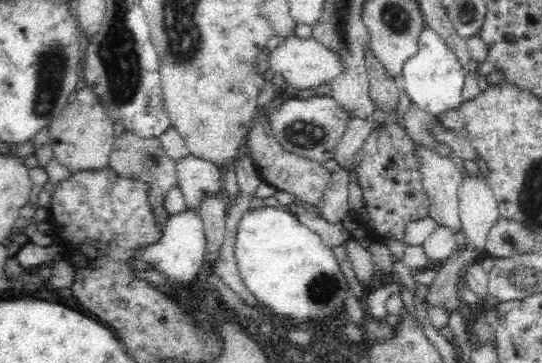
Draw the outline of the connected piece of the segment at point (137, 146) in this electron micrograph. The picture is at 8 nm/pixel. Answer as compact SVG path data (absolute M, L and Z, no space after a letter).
M130 130L122 132L114 138L114 147L108 166L125 178L138 178L146 182L149 189L153 189L149 190L150 202L154 204L156 222L164 227L169 214L163 207L163 198L165 198L165 194L169 192L172 186L175 186L178 182L176 161L169 158L169 155L165 153L158 137L141 138Z

